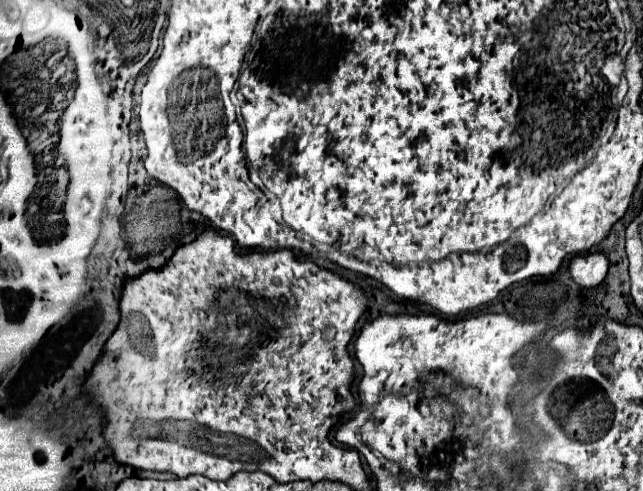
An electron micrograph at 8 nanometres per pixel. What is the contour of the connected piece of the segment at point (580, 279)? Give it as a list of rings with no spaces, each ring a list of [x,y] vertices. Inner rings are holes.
[[[584,252],[570,262],[570,274],[574,282],[584,288],[600,286],[610,270],[610,260],[602,252]]]

